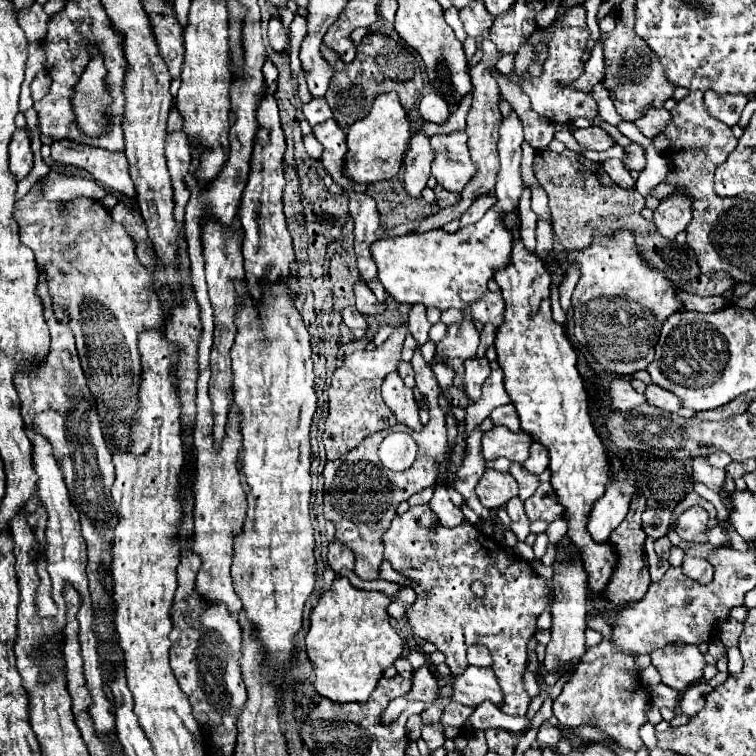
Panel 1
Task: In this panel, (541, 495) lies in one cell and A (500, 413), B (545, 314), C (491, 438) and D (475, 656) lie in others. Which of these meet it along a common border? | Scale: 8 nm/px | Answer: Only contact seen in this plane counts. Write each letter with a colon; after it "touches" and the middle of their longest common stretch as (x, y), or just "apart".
A: apart
B: touches (557, 498)
C: apart
D: apart

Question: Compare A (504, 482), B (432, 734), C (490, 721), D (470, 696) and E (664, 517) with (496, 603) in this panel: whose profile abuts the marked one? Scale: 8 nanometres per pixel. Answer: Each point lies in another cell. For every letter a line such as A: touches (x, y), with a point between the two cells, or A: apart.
A: apart
B: apart
C: touches (509, 714)
D: touches (498, 684)
E: apart

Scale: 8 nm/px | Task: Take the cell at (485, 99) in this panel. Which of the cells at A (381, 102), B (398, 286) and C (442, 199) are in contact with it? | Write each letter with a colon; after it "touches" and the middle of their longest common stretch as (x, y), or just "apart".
A: apart
B: touches (498, 154)
C: touches (447, 206)

